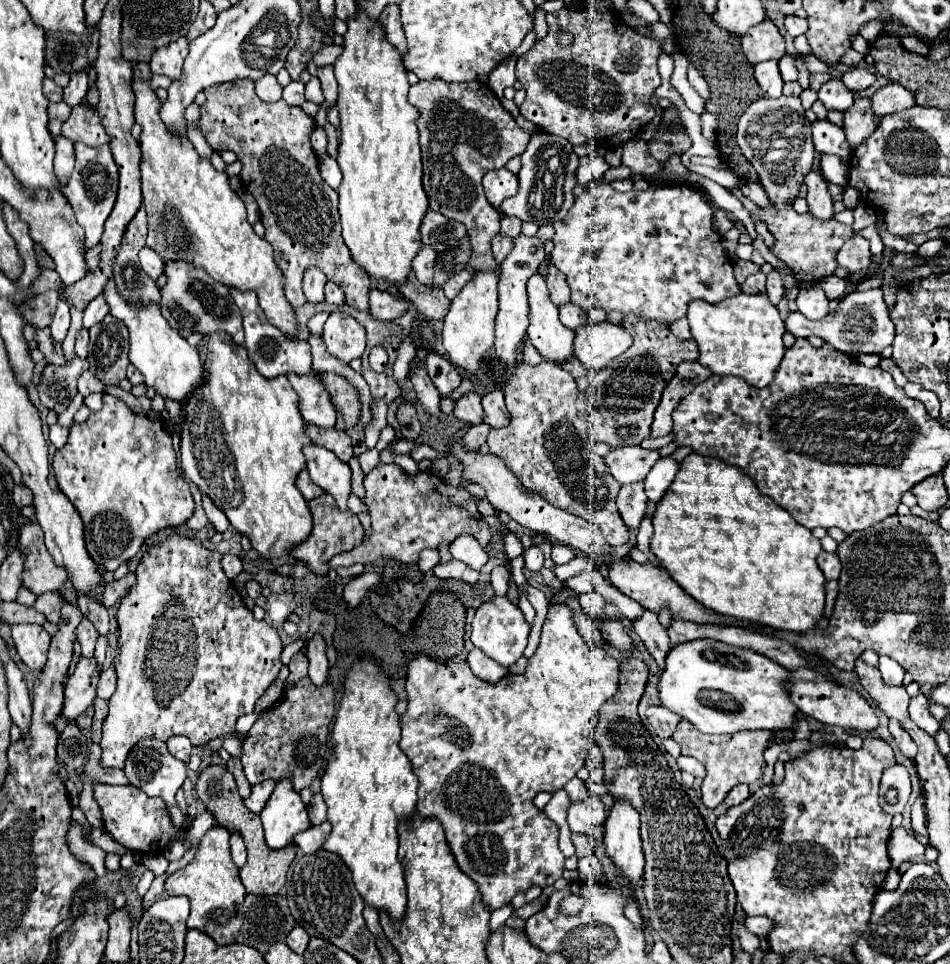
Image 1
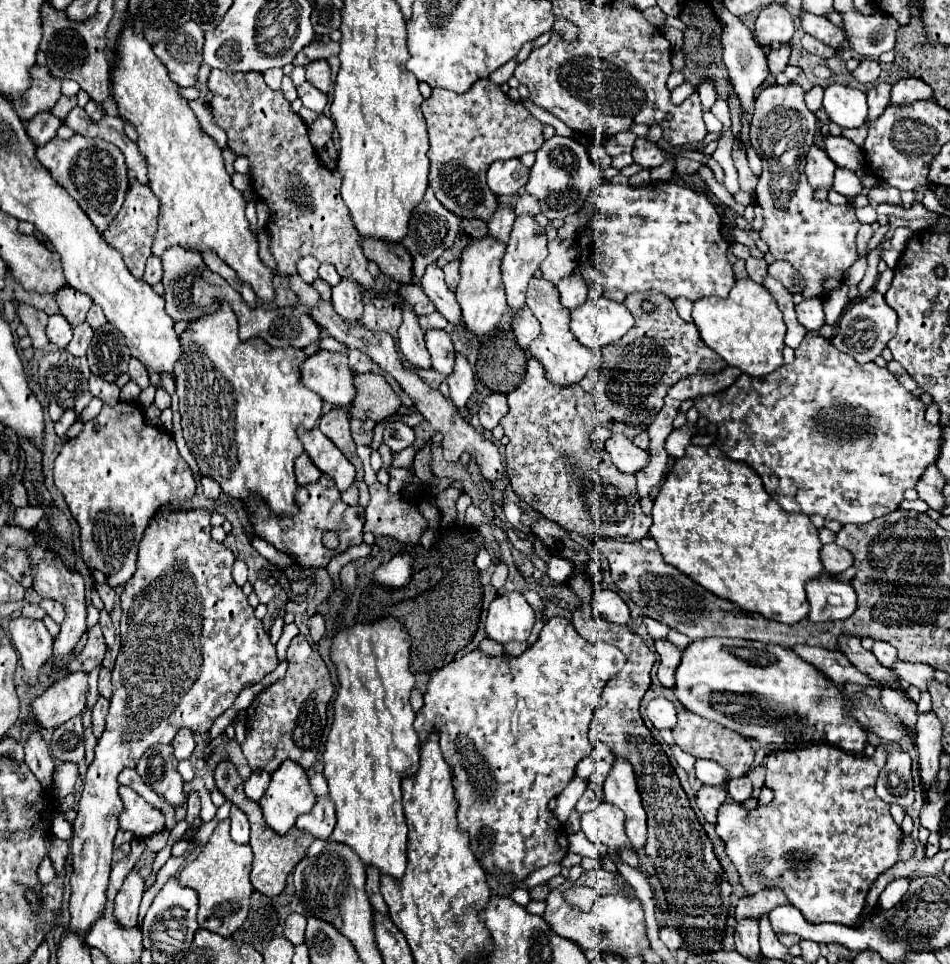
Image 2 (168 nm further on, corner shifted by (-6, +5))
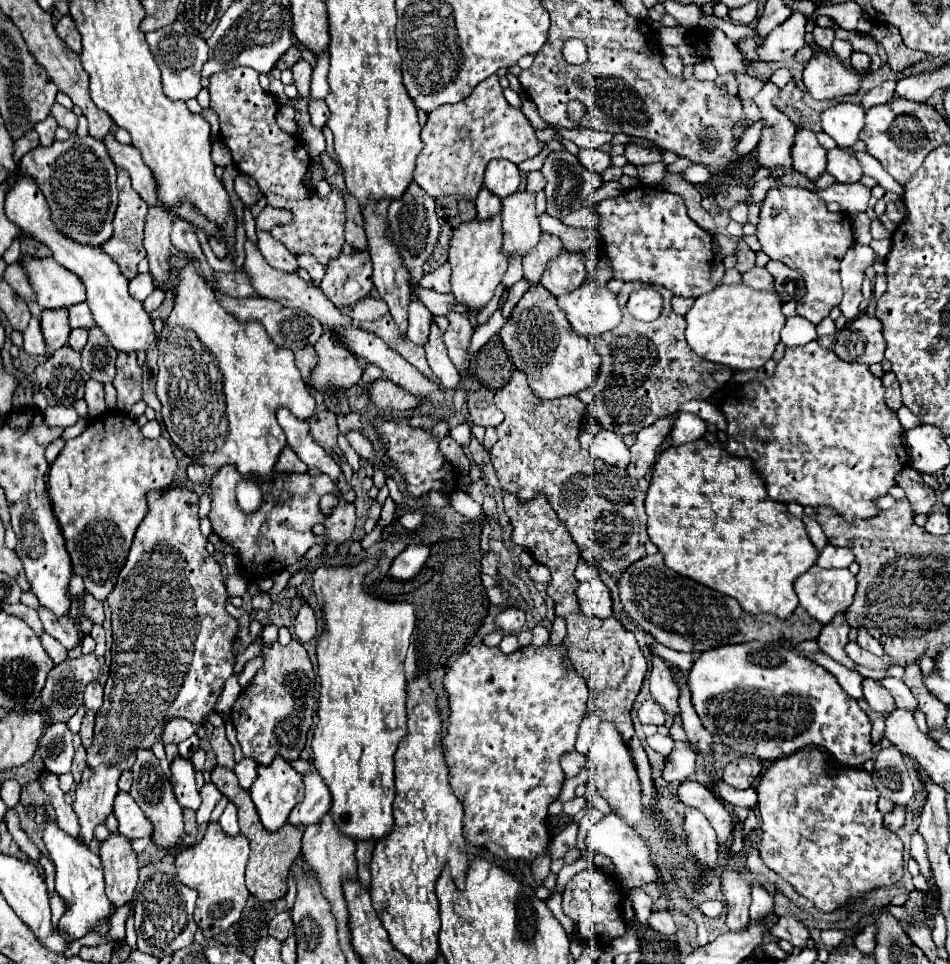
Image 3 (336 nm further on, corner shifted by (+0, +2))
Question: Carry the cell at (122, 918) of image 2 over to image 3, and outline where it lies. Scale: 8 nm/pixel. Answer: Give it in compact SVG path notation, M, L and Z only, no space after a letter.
M110 833L106 841L100 843L100 859L104 859L104 879L106 879L106 895L114 907L122 907L134 897L134 889L138 883L138 863L136 853L132 851L130 839L124 839L120 833Z

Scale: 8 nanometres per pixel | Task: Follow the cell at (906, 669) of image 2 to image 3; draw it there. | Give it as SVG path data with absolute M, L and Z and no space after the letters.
M856 641L846 643L846 653L856 665L862 665L862 667L868 667L868 669L884 669L884 667L888 667L882 657L876 657L870 651L860 649L860 645Z

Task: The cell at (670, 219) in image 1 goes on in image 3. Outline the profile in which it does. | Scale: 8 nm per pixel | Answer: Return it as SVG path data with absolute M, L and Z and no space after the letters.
M640 187L616 199L602 201L598 213L600 235L614 277L666 287L674 295L694 299L714 289L710 283L710 265L714 257L712 235L688 217L680 195L664 189Z

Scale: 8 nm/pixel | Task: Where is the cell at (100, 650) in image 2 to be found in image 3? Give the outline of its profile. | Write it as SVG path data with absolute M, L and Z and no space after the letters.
M94 653L66 659L48 673L40 701L44 711L52 715L52 723L66 723L84 705L84 687L92 683L98 673L100 665Z

